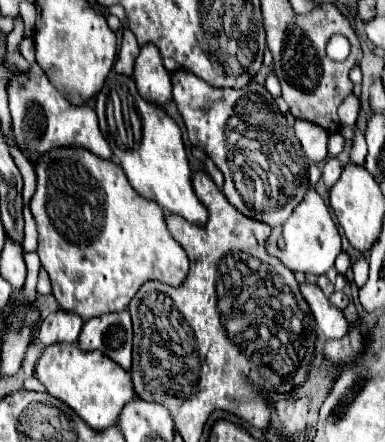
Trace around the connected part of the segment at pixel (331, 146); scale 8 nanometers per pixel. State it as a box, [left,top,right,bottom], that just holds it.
[328,132,344,156]

